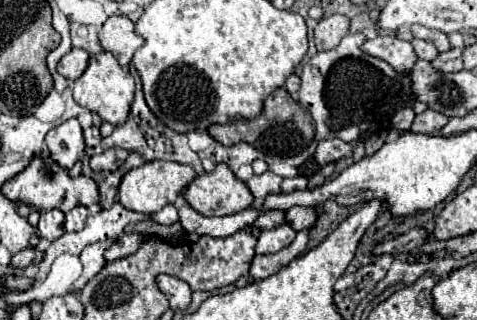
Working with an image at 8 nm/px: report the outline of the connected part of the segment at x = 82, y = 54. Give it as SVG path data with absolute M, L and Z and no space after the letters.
M73 48L71 52L67 52L59 64L57 64L57 72L61 76L65 76L67 80L77 80L85 68L87 68L87 60L89 60L89 54L81 48Z

